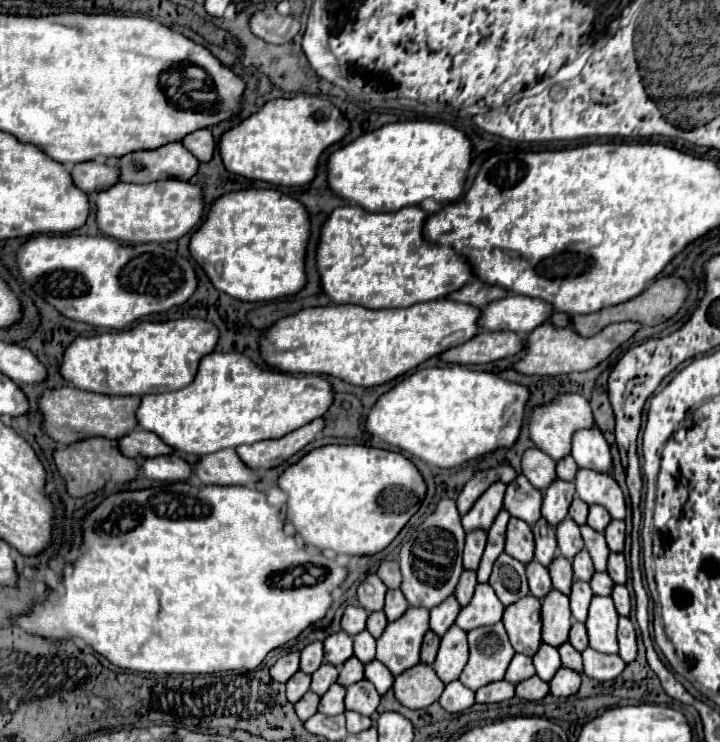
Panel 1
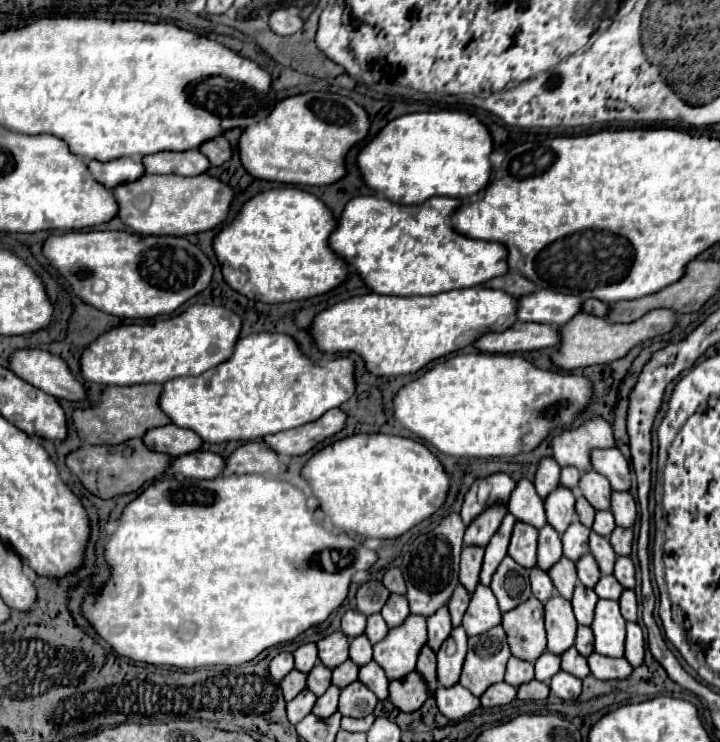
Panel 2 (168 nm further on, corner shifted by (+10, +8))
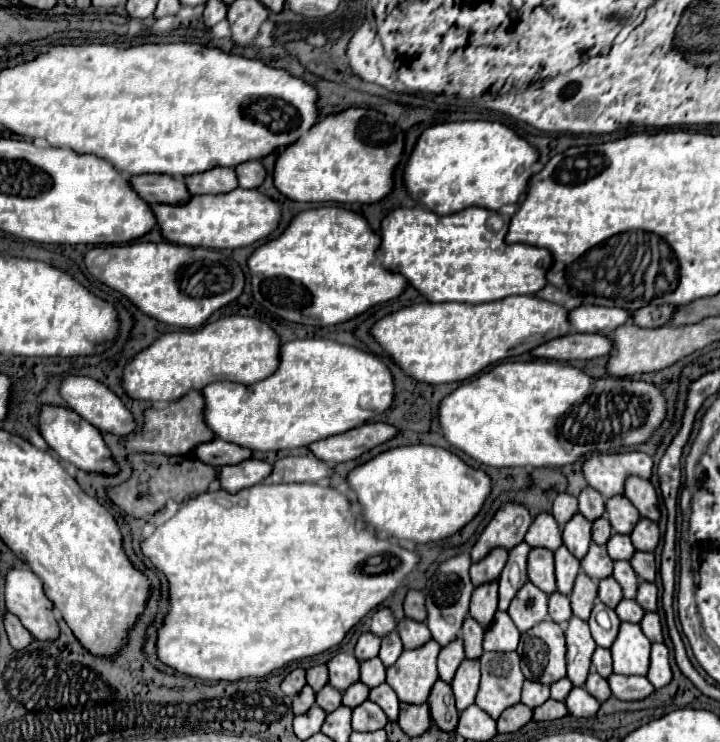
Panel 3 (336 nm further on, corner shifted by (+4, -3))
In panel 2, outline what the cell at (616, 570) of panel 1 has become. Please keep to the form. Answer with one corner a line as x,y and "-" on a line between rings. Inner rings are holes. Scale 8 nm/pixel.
616,557
614,577
616,577
616,579
620,581
620,585
624,585
626,589
634,589
636,579
634,579
634,565
632,565
630,557

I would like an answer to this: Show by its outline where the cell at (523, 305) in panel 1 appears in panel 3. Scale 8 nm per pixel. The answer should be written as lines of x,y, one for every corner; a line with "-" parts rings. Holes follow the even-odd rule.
582,306
570,312
570,324
574,332
596,332
610,336
616,328
628,324
632,312
626,308
608,308
608,306

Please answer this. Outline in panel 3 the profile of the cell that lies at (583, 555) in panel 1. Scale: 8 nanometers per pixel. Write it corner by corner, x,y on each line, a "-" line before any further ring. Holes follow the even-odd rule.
606,578
606,580
600,580
600,582
598,582
598,598
600,598
606,606
616,608
618,602
620,602
624,596
622,596
620,584
618,584
614,578

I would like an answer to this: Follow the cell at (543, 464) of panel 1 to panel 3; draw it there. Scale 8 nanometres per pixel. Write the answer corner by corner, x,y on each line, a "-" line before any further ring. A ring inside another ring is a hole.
558,494
552,508
552,516
556,518
558,526
562,528
574,514
578,514
578,500
570,494

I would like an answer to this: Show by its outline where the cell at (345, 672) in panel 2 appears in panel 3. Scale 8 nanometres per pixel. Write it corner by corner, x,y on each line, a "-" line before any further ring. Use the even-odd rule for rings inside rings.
356,682
356,684
352,684
352,686
344,692
342,704
348,706
348,708
356,708
356,706
360,706
360,704
368,698
368,692
370,692
370,688
366,688
366,684

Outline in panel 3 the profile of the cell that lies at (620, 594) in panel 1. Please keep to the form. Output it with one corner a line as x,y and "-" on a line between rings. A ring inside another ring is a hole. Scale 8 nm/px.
648,612
642,618
640,628
644,630
644,634
650,638
650,642
664,642
664,634
662,634
662,624
660,624
660,616

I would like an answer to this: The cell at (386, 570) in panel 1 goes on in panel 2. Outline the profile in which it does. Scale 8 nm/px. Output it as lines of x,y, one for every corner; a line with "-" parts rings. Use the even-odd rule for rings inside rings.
388,567
384,571
382,583
384,583
384,587
390,593
398,593
398,595
404,595
406,593
406,585
404,585
404,579
402,579
402,573
400,573
398,567

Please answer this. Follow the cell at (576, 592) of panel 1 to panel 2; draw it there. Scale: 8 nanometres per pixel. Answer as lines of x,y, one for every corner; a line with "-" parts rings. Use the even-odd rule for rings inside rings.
576,585
574,589
574,595
572,595
572,609
574,609
574,615
576,615
576,621
580,625
590,625
592,623
592,609
596,605
598,597
592,589
584,587
584,585

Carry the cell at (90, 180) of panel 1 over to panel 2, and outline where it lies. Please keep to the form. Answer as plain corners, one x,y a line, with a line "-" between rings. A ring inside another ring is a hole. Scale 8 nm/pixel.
122,157
108,163
90,161
88,171
100,185
106,185
108,189
126,181
136,181
138,177
144,175
144,167
140,165
140,159
134,157

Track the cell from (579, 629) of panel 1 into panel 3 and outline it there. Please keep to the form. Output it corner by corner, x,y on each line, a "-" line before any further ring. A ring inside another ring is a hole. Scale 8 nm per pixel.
596,648
594,652
594,660
592,660
592,668
600,674
600,676
610,676
612,670
612,656
610,652
606,652
606,648

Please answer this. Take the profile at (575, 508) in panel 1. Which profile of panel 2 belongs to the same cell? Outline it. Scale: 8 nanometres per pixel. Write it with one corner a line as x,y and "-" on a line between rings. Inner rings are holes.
578,495
578,497
576,497
576,515
578,515
578,521
580,521
584,527
590,527
594,513
596,513
594,507
592,507
582,495

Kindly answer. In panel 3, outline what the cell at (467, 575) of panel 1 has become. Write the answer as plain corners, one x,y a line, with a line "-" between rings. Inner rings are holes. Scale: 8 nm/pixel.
466,618
466,624
462,626
462,640
464,640
464,648
466,648
466,658
468,660
480,660
484,648
482,648
482,640
484,640
484,628
474,622
472,618

